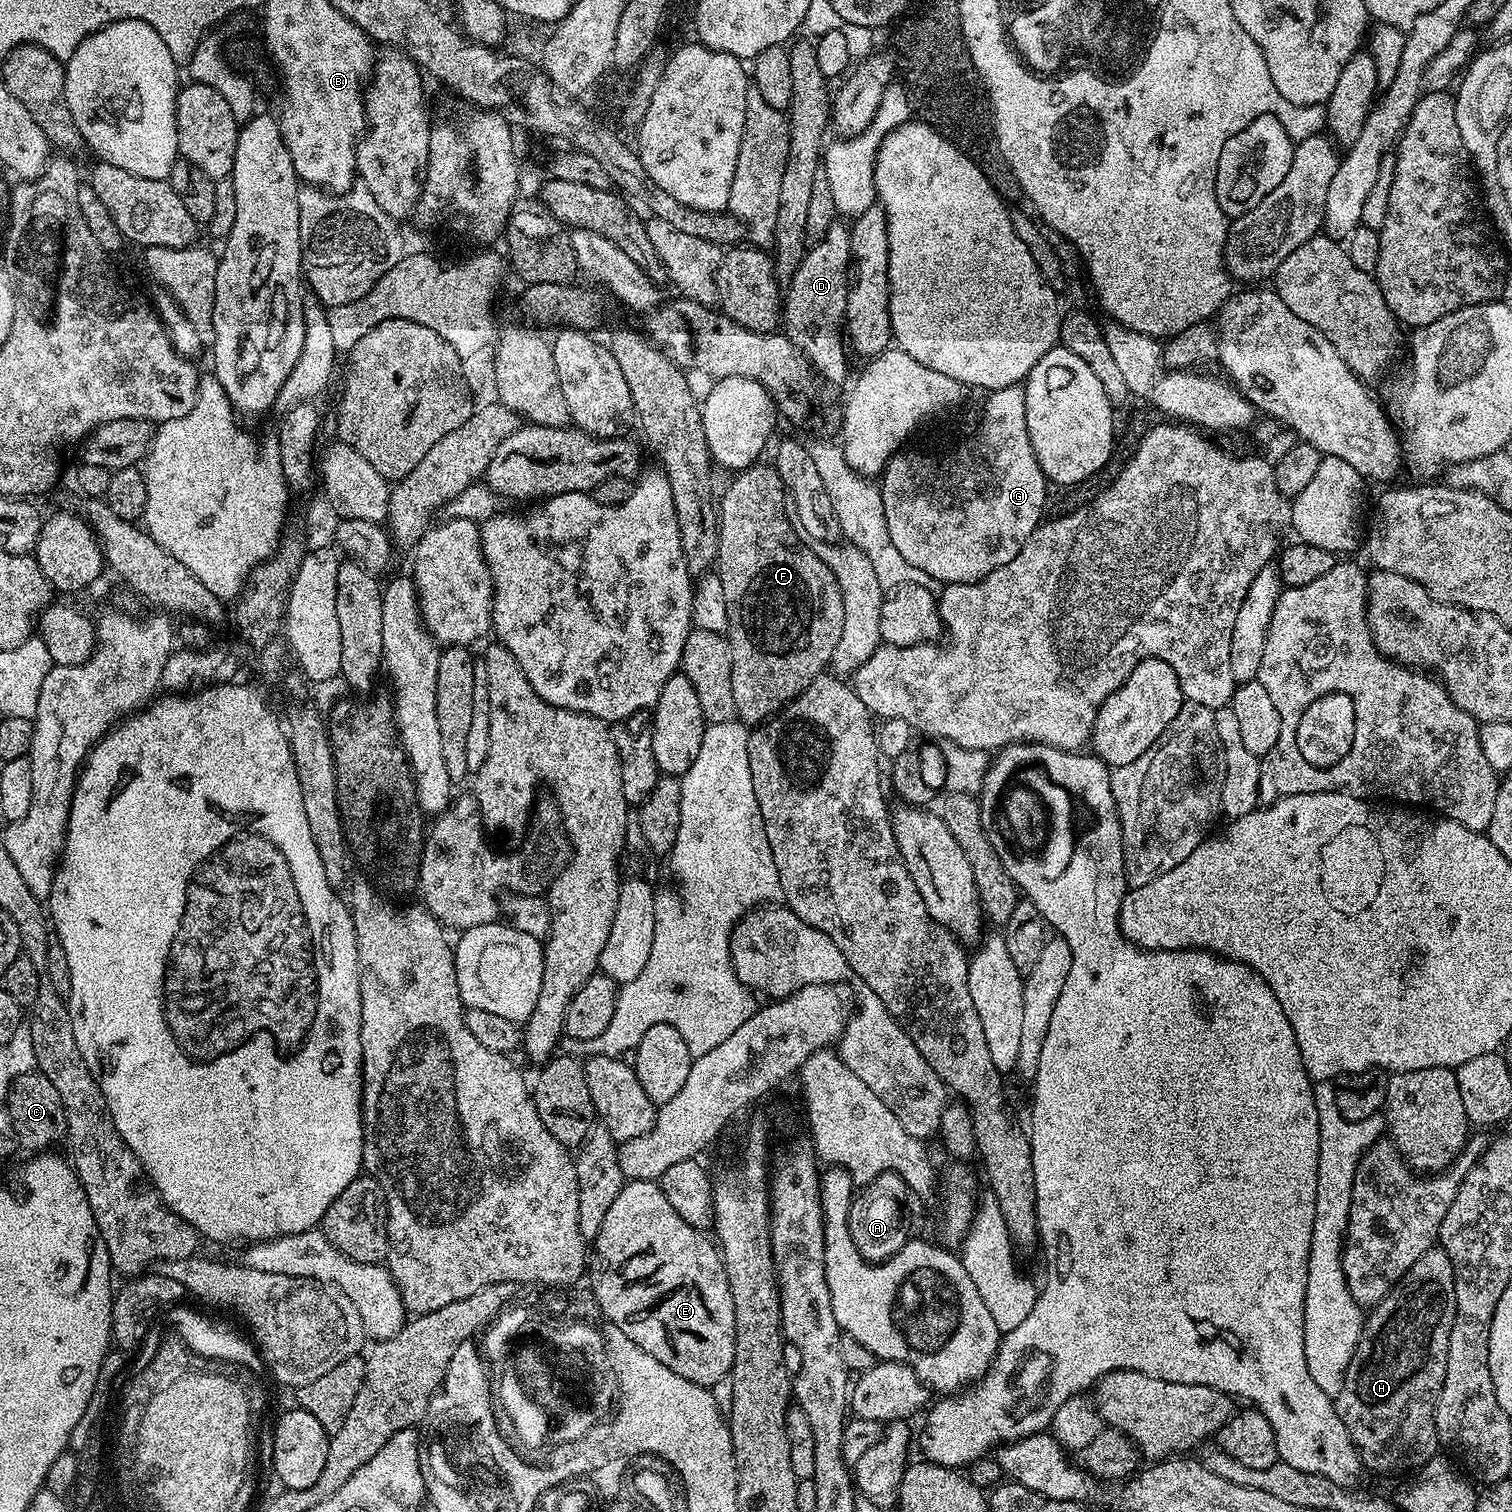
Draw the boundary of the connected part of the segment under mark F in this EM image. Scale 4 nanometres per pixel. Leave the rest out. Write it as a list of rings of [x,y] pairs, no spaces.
[[[757,462],[751,464],[749,468],[739,469],[736,476],[728,484],[728,489],[724,492],[724,497],[718,500],[718,535],[716,538],[716,562],[715,571],[722,582],[722,591],[726,594],[726,614],[728,615],[728,645],[732,655],[732,673],[730,682],[734,690],[734,706],[737,717],[745,725],[755,726],[763,724],[765,720],[776,715],[780,709],[785,708],[795,696],[802,694],[814,678],[821,675],[831,665],[834,650],[838,650],[838,638],[842,638],[842,594],[838,590],[838,582],[826,566],[826,562],[818,551],[815,552],[813,545],[798,531],[793,517],[790,515],[789,505],[786,503],[786,493],[784,483],[778,474],[778,470],[771,464]]]

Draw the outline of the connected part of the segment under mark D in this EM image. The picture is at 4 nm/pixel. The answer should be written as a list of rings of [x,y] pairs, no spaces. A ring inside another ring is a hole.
[[[843,223],[832,224],[824,237],[805,251],[794,278],[787,281],[786,295],[782,300],[783,335],[808,359],[813,373],[832,384],[849,379],[849,353],[846,351],[846,336],[842,329],[850,287],[852,234],[849,225]]]

